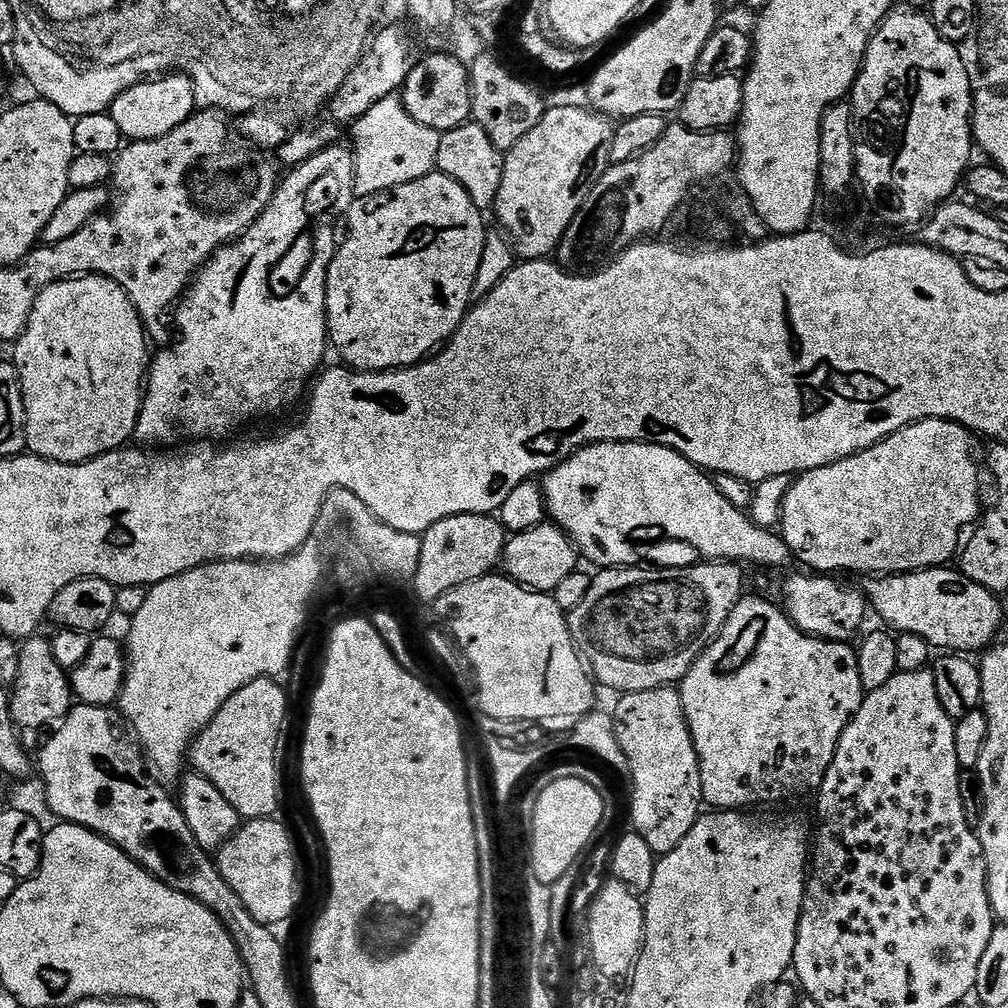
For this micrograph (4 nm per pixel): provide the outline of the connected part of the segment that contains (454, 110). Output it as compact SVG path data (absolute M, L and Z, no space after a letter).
M453 53L432 54L417 61L415 68L410 72L405 84L400 91L400 97L404 104L404 109L422 126L430 126L435 132L445 133L454 130L458 126L469 123L472 120L472 97L471 84L468 81L469 69L464 64L454 64Z

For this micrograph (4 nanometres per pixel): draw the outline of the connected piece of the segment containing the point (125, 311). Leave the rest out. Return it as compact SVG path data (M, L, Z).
M73 276L71 280L59 280L46 286L42 294L38 294L32 313L28 315L28 325L14 344L16 348L14 363L20 375L26 410L27 451L31 455L41 456L43 460L53 460L59 464L81 464L93 460L95 456L105 456L107 452L115 452L133 439L136 423L140 417L140 404L144 400L142 385L145 383L146 373L150 367L150 351L148 352L148 340L144 337L144 327L146 327L145 321L134 306L134 302L130 302L126 290L122 290L122 286L118 286L118 282L114 282L108 276Z

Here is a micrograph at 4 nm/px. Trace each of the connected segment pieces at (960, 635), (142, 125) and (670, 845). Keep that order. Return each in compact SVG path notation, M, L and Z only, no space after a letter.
M941 566L938 568L924 568L921 572L901 572L899 574L876 574L862 584L862 591L870 605L873 613L877 612L882 619L885 620L887 627L893 633L899 634L905 632L906 634L918 634L918 638L922 638L928 643L928 647L933 650L943 650L948 654L977 654L983 653L1001 635L1000 627L1004 624L1004 608L1000 605L1001 597L995 592L986 590L986 586L978 586L978 582L974 582L970 578L966 578L963 572L957 570L952 566Z
M164 74L161 80L149 84L137 82L114 101L110 115L118 124L121 135L129 141L157 140L174 130L197 111L198 103L192 89L192 79L183 74Z
M675 687L655 688L641 692L629 692L621 695L616 704L614 719L618 742L630 762L632 775L632 824L631 827L646 838L646 846L657 854L673 852L690 834L694 822L702 815L704 795L702 794L702 778L700 777L700 763L696 757L696 747L686 722L686 714L682 710L682 698Z

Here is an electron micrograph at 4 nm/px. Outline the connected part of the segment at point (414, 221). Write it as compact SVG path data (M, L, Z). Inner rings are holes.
M433 170L428 175L414 182L406 182L402 186L394 186L385 192L356 196L347 210L348 237L339 241L334 258L328 267L326 282L326 310L328 311L328 338L333 349L340 351L340 356L347 367L358 372L393 372L395 368L409 368L427 360L443 345L452 339L452 335L460 328L460 324L468 314L473 303L472 291L474 278L478 278L478 262L482 262L482 246L486 242L489 229L484 228L485 213L466 194L466 190L454 178L445 176L439 170Z

